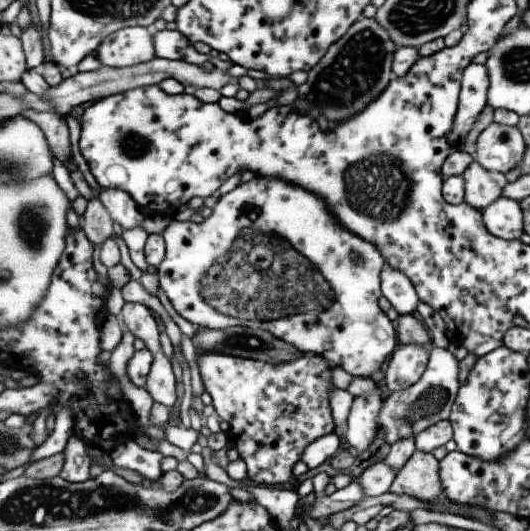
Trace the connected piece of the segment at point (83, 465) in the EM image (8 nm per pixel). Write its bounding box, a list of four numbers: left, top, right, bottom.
[59,434,91,484]

